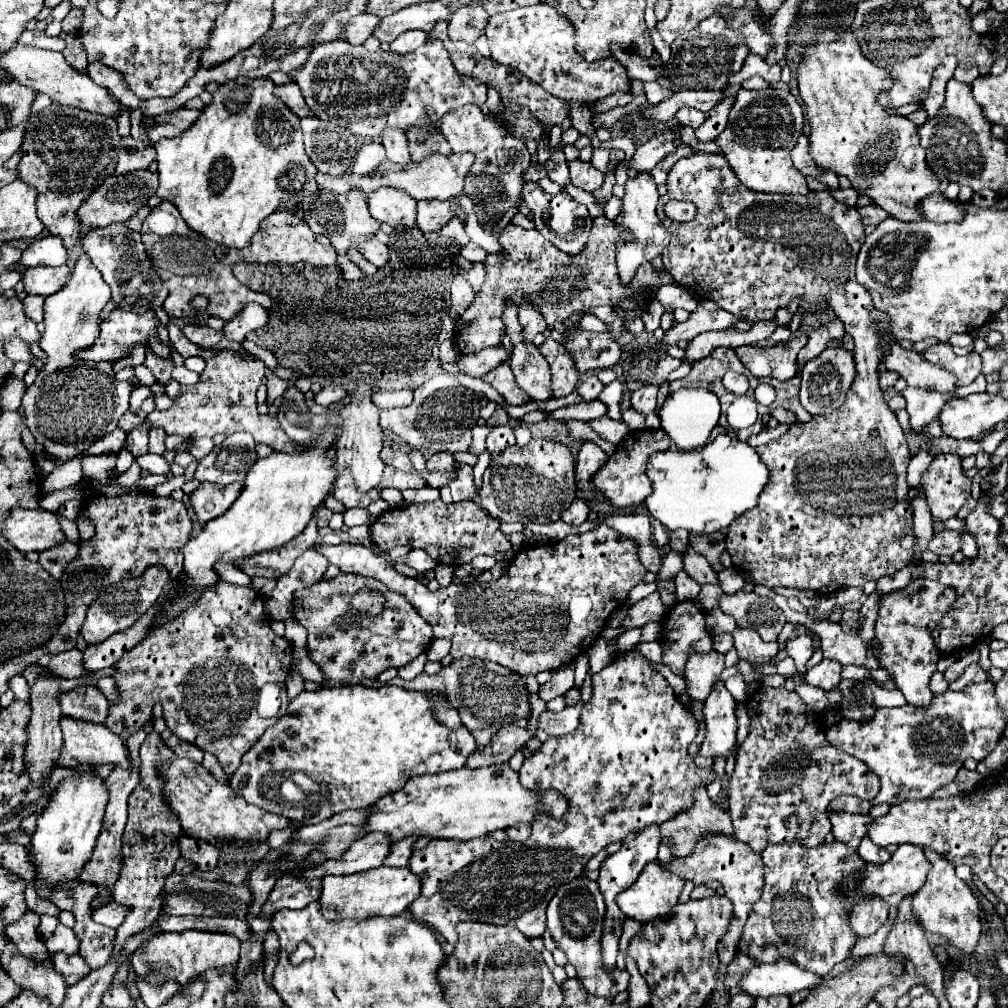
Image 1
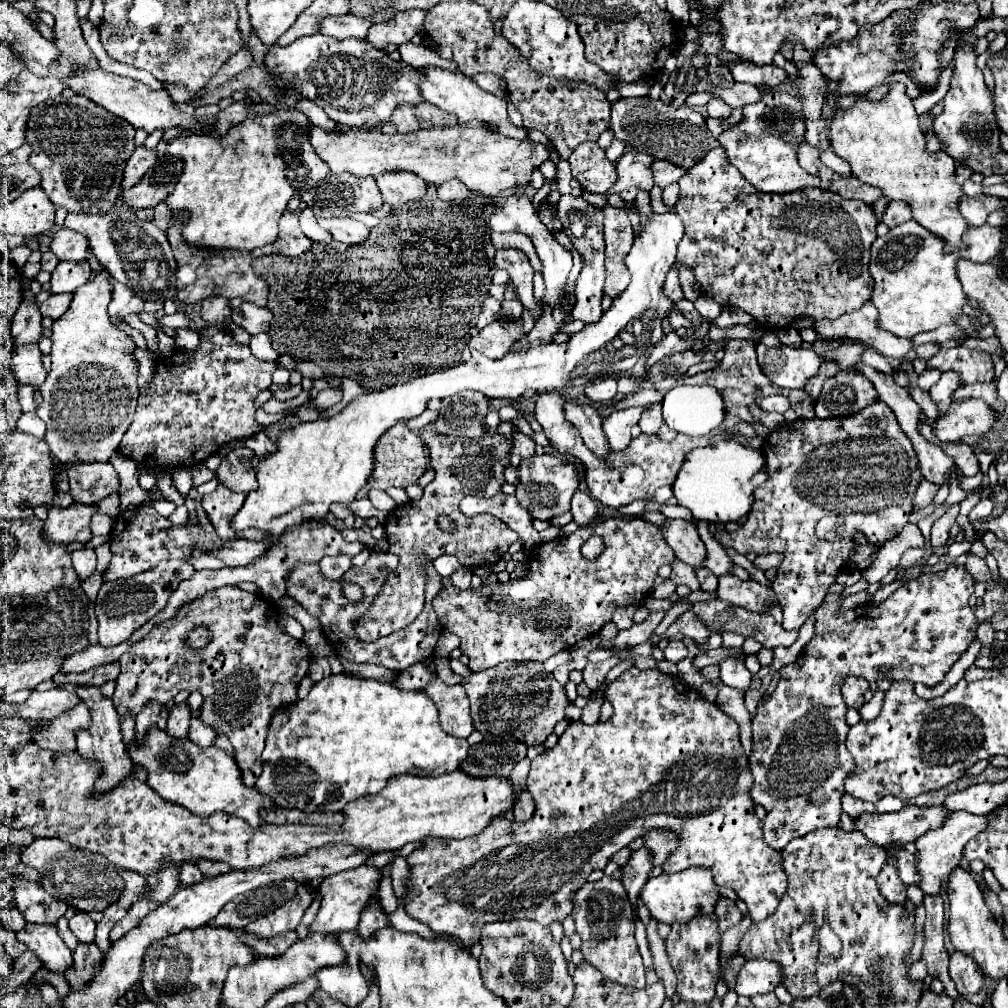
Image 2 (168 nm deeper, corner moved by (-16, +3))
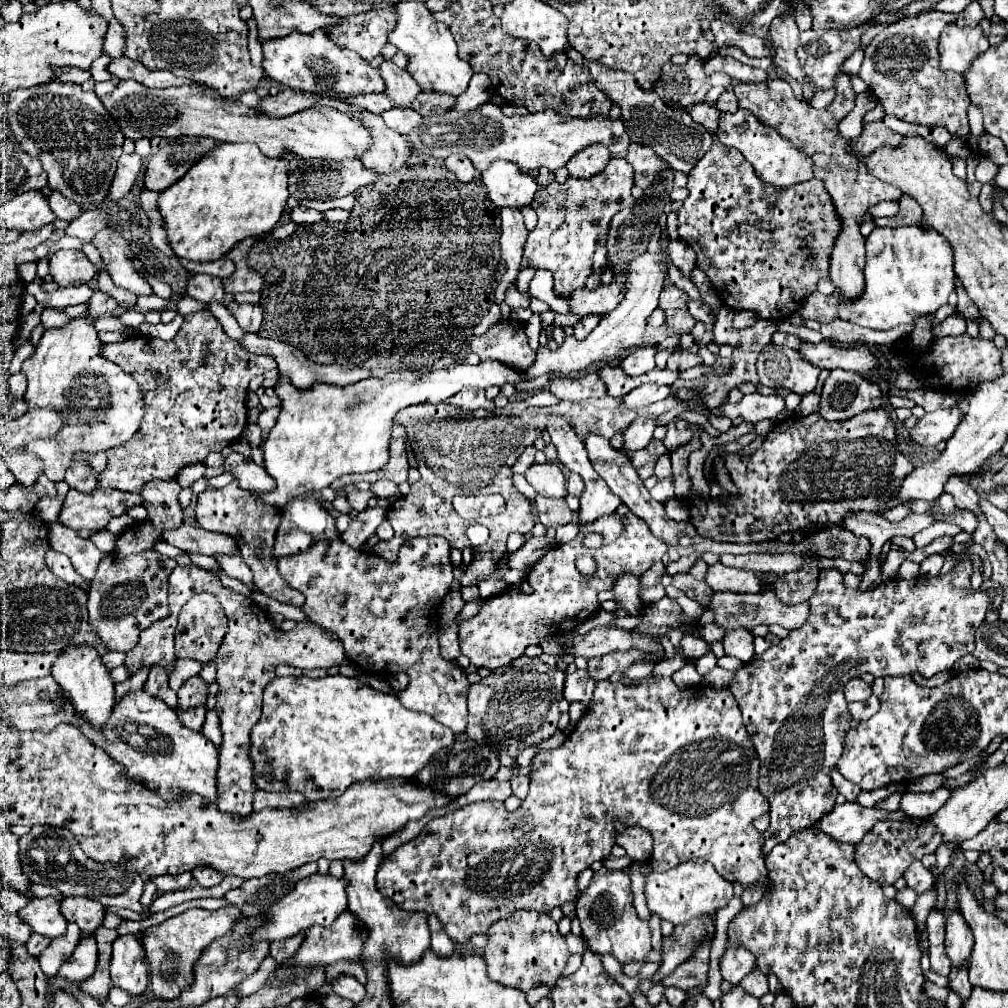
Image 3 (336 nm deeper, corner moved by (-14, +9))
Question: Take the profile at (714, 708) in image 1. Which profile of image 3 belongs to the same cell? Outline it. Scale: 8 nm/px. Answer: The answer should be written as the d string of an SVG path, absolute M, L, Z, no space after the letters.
M726 630L722 644L728 656L736 656L742 662L750 662L754 656L754 636L750 630Z

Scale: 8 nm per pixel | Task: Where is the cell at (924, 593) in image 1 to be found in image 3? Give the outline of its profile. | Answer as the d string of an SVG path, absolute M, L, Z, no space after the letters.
M960 562L942 578L896 578L868 590L854 590L844 584L844 578L836 568L822 570L816 592L810 598L810 616L804 626L792 630L788 638L780 640L780 644L764 654L754 656L744 670L736 672L730 690L738 700L746 730L760 758L760 792L770 802L770 828L764 832L762 854L768 854L792 834L814 826L814 822L834 806L836 790L830 782L830 770L836 768L836 762L842 756L844 736L852 722L846 698L842 698L842 690L850 678L858 678L866 672L880 678L912 676L914 672L920 672L930 678L952 668L958 658L974 652L974 632L984 622L992 602L986 590L974 590L970 586L970 576L972 564Z

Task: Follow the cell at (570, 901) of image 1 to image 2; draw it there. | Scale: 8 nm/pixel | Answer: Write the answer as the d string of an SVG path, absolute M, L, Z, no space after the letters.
M604 876L598 882L586 882L574 896L572 918L576 924L576 932L582 938L582 954L584 960L594 964L608 980L614 980L624 986L644 988L644 964L634 938L634 922L630 920L632 908L628 904L628 896L620 880L612 876Z

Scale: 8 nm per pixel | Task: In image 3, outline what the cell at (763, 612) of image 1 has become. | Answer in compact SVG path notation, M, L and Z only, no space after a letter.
M720 562L708 566L706 584L714 592L758 592L762 590L762 582L750 570L726 568Z

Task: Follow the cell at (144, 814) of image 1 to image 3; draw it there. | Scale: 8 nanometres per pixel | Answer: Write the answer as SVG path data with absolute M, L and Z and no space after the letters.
M202 676L188 678L186 684L178 690L178 706L184 710L198 704L206 704L206 698L208 698L208 682L204 682Z

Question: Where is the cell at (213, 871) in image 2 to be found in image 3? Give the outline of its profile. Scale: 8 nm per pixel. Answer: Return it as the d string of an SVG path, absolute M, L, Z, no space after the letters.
M198 868L198 870L192 870L192 876L204 888L216 886L216 884L220 884L224 880L224 874L218 872L218 870L214 870L214 868Z

